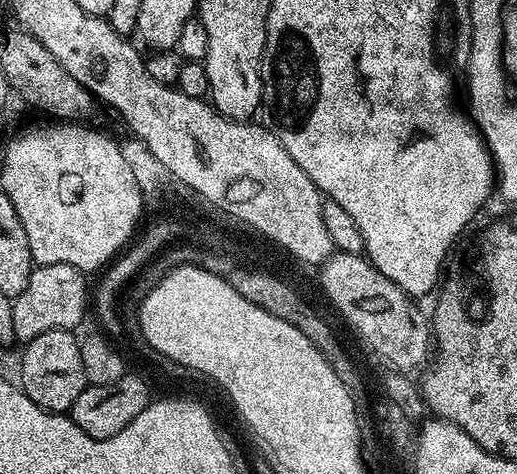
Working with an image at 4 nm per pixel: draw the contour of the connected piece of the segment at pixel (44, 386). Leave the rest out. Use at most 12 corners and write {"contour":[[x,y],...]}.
{"contour":[[68,328],[24,345],[19,387],[68,413],[87,386]]}

